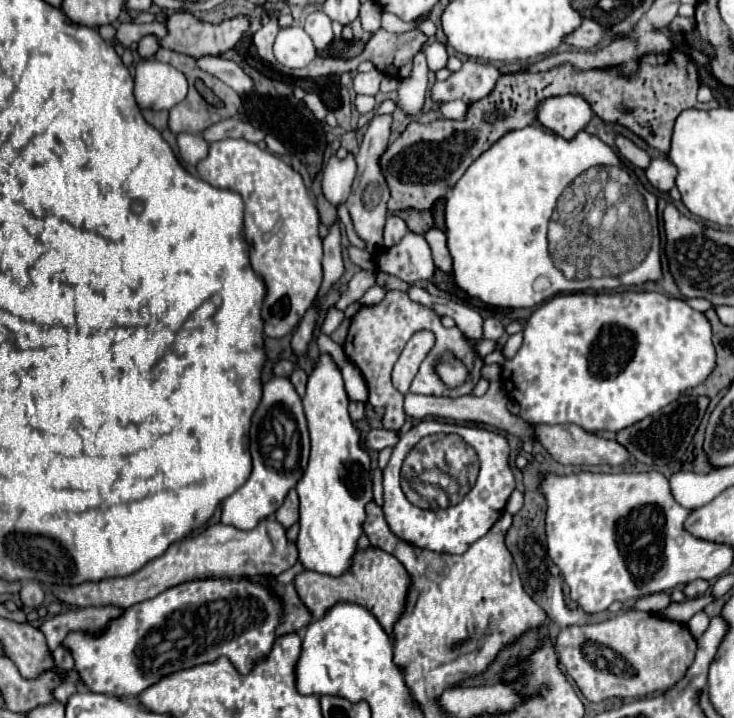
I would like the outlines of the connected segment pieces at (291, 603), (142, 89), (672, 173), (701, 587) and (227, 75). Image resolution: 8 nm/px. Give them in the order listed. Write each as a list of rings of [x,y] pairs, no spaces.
[[[274,584],[276,594],[284,600],[286,606],[286,616],[282,618],[280,626],[276,628],[278,636],[286,636],[292,632],[302,632],[310,622],[312,622],[312,612],[304,606],[300,596],[296,594],[294,584]]]
[[[154,58],[142,60],[136,66],[134,96],[140,108],[170,110],[186,98],[186,76],[170,64],[162,64]]]
[[[658,156],[652,160],[652,164],[646,170],[648,182],[658,188],[660,192],[670,192],[674,188],[674,178],[676,178],[676,168],[668,162],[666,156]]]
[[[692,580],[684,586],[682,592],[686,598],[698,598],[698,596],[704,596],[708,592],[708,588],[710,588],[710,584],[706,580]]]
[[[202,56],[196,60],[196,64],[200,70],[216,76],[238,94],[246,94],[254,88],[252,78],[248,78],[248,74],[244,74],[244,70],[232,60],[224,60],[220,56]]]

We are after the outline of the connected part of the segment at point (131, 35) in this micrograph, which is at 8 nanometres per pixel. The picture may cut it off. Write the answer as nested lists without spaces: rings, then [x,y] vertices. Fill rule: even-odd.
[[[128,22],[128,24],[120,24],[116,28],[116,40],[128,48],[132,42],[138,42],[142,36],[154,32],[156,24],[134,24],[134,22]]]

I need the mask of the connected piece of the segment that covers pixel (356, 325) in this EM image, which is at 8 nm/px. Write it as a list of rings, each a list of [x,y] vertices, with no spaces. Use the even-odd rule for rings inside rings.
[[[388,290],[384,300],[374,304],[374,306],[362,306],[350,322],[350,330],[348,330],[348,348],[344,342],[344,354],[348,356],[348,360],[352,364],[356,364],[368,384],[370,390],[370,398],[368,402],[374,408],[384,408],[384,428],[388,430],[398,430],[404,426],[406,422],[406,412],[404,412],[404,396],[394,388],[392,384],[392,368],[396,364],[396,360],[400,358],[406,342],[412,338],[414,332],[418,330],[432,330],[436,336],[436,344],[430,350],[430,354],[424,358],[424,362],[420,364],[418,374],[414,376],[412,384],[410,384],[410,392],[414,394],[426,394],[426,396],[438,396],[438,398],[458,398],[458,396],[468,396],[472,394],[474,386],[478,384],[478,380],[482,378],[482,366],[484,360],[476,354],[474,346],[464,338],[464,334],[454,326],[454,328],[446,328],[440,322],[440,314],[424,304],[418,304],[414,300],[410,300],[408,292],[400,292],[400,290]],[[442,352],[452,352],[456,358],[460,358],[468,370],[472,370],[472,378],[468,378],[468,382],[464,382],[458,388],[446,388],[438,374],[434,372],[434,362],[438,360],[438,356]]]

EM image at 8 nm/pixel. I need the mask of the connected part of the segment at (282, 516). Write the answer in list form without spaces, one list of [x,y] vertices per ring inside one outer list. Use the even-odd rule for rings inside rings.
[[[294,490],[288,494],[288,498],[284,500],[284,504],[278,508],[278,512],[276,512],[274,516],[276,516],[276,520],[278,520],[286,530],[292,528],[292,526],[298,522],[298,496],[296,496]]]

